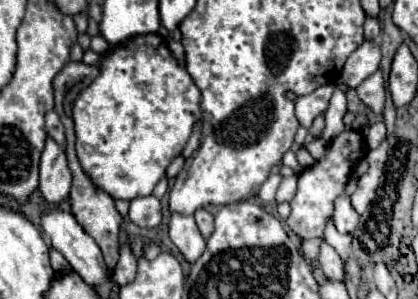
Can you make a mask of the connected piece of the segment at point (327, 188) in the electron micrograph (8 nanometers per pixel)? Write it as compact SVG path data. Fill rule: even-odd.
M342 131L336 135L326 151L326 155L306 171L298 175L298 191L296 197L292 199L292 213L286 219L288 227L300 235L302 239L312 239L312 237L324 237L326 223L332 217L332 203L338 195L342 195L348 179L350 179L350 167L362 157L362 147L364 147L364 137L358 131Z

